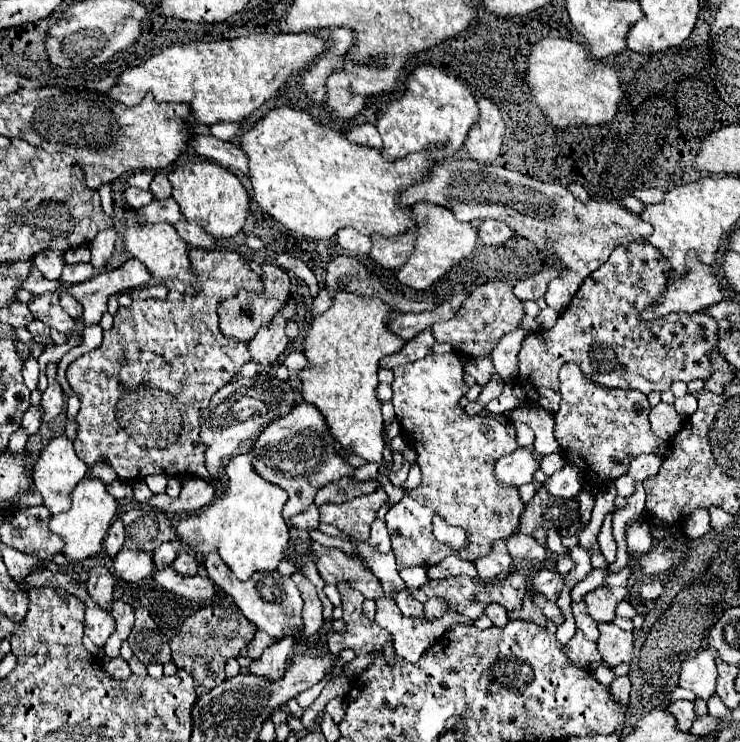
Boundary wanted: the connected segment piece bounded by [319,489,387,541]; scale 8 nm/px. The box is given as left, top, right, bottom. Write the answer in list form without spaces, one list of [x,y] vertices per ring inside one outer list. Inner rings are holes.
[[[375,491],[345,503],[329,503],[323,505],[321,511],[321,523],[331,523],[339,529],[343,529],[345,533],[349,533],[355,539],[369,539],[369,525],[377,519],[377,511],[379,507],[387,501],[385,491]]]

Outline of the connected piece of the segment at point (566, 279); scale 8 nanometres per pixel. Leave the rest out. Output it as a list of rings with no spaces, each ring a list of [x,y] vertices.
[[[451,159],[437,163],[429,177],[423,183],[403,191],[399,201],[403,205],[415,201],[431,201],[443,207],[451,207],[455,219],[459,221],[501,219],[519,235],[533,241],[539,251],[551,249],[551,253],[557,255],[565,265],[561,277],[551,279],[545,293],[547,305],[557,313],[567,309],[581,281],[597,267],[601,267],[615,247],[627,245],[631,241],[643,241],[653,231],[651,223],[631,213],[617,199],[589,197],[587,203],[581,203],[567,187],[557,183],[543,183],[529,175],[473,159]]]

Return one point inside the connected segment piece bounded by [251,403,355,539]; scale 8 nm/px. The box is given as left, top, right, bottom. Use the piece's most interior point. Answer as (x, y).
(297, 452)

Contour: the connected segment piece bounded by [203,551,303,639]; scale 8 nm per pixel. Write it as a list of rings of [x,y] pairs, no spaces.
[[[211,551],[205,555],[203,561],[209,579],[227,595],[235,601],[235,605],[241,609],[241,613],[257,625],[257,629],[273,635],[273,637],[283,637],[285,633],[291,635],[301,635],[301,631],[289,631],[289,629],[301,629],[303,619],[301,619],[301,607],[303,599],[299,589],[295,587],[293,579],[287,579],[279,575],[279,571],[257,571],[251,575],[251,579],[241,581],[233,575],[233,571],[223,563],[223,559],[217,555],[217,551]]]

